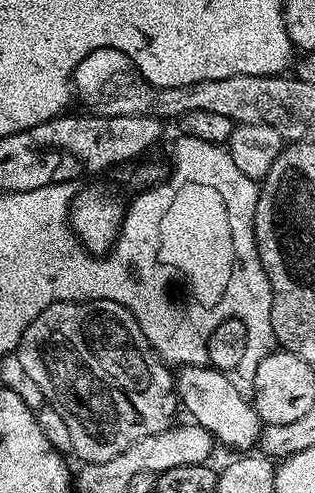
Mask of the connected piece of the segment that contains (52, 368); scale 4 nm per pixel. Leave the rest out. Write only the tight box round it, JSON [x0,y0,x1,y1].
[16,300,180,464]

